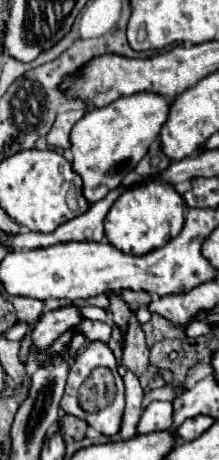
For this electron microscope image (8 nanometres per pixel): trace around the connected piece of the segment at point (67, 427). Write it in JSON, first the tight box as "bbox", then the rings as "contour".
{"bbox":[61,413,89,441],"contour":[[[67,413],[67,415],[63,415],[63,419],[61,419],[61,427],[63,427],[63,433],[65,433],[67,437],[79,441],[79,439],[85,437],[85,431],[87,431],[89,425],[87,425],[83,419]]]}

